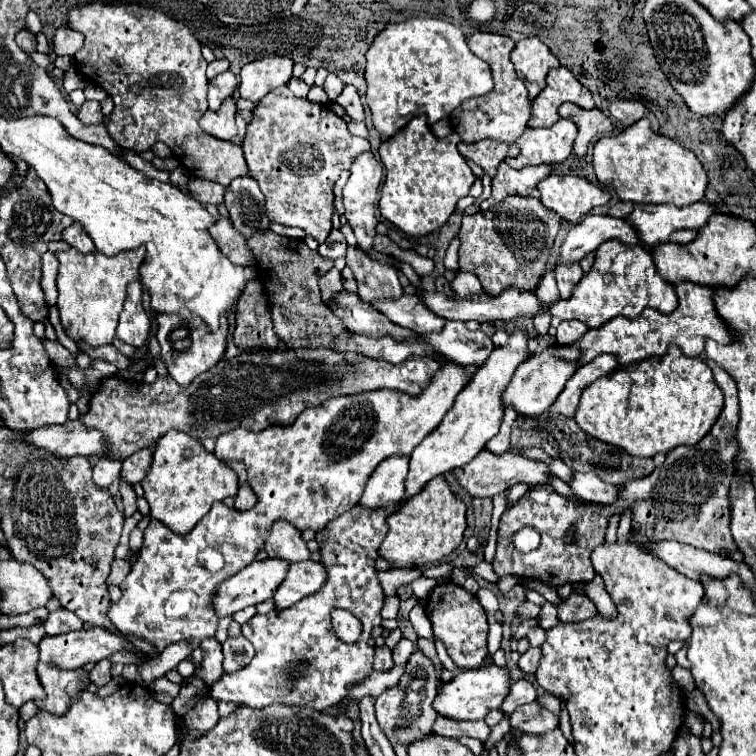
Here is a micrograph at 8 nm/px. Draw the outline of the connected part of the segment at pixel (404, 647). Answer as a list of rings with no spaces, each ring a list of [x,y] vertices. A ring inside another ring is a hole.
[[[403,638],[393,650],[393,662],[395,664],[405,664],[413,652],[415,652],[415,646],[407,638]]]

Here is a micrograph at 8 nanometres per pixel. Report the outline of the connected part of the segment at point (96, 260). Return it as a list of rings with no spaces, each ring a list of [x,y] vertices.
[[[69,248],[67,252],[57,252],[59,260],[57,308],[65,334],[71,340],[89,344],[93,348],[113,342],[119,312],[125,302],[125,288],[129,282],[139,278],[139,266],[143,262],[143,256],[145,256],[143,248],[121,252],[111,258],[97,250],[91,254],[81,254],[75,248]]]

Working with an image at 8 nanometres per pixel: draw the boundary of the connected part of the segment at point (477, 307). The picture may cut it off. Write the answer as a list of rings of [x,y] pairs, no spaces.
[[[507,288],[503,290],[503,294],[499,296],[487,296],[487,294],[481,294],[481,296],[473,296],[473,298],[447,298],[445,294],[441,292],[421,292],[421,300],[425,302],[425,306],[435,312],[437,316],[443,316],[447,320],[477,320],[477,322],[497,322],[497,320],[515,320],[515,318],[533,318],[537,316],[543,306],[539,304],[537,296],[529,290],[519,290],[519,288]]]

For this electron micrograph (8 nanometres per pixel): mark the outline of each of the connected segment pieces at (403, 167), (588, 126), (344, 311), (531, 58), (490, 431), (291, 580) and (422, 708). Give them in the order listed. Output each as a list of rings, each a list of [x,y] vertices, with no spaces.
[[[425,116],[413,118],[399,134],[383,140],[379,158],[387,168],[387,176],[379,200],[381,216],[409,236],[425,236],[443,226],[455,212],[457,200],[467,196],[477,180],[463,154],[457,150],[460,141],[457,132],[437,138]]]
[[[567,102],[567,104],[561,104],[559,116],[561,118],[571,118],[579,128],[579,134],[577,134],[575,144],[573,144],[573,152],[577,156],[583,156],[587,152],[587,146],[595,136],[611,134],[613,128],[615,128],[613,122],[599,108],[583,110],[583,108]]]
[[[347,290],[339,292],[335,298],[333,312],[355,334],[391,334],[393,338],[419,338],[413,330],[395,326],[389,318],[385,318],[385,314],[379,314],[379,310],[375,310],[371,304],[363,302],[357,294],[351,294]]]
[[[539,38],[519,40],[515,44],[511,60],[515,64],[517,76],[521,76],[529,88],[529,98],[535,98],[543,90],[547,72],[559,66],[557,56]]]
[[[515,328],[515,332],[509,338],[507,346],[495,348],[487,362],[475,372],[471,384],[467,384],[455,398],[455,404],[445,414],[443,422],[413,450],[411,464],[409,464],[409,476],[405,480],[407,494],[405,498],[417,494],[431,478],[445,474],[457,466],[463,466],[475,458],[475,454],[485,446],[487,440],[491,440],[495,434],[499,434],[505,406],[503,406],[503,390],[511,382],[511,376],[515,368],[531,358],[533,352],[527,348],[527,330]]]
[[[313,560],[295,562],[291,564],[287,578],[273,596],[275,606],[289,608],[295,602],[299,602],[303,596],[319,592],[319,588],[323,588],[323,582],[327,582],[327,570],[323,570],[321,562],[313,562]]]
[[[427,660],[421,664],[421,668],[427,668],[427,680],[425,680],[425,686],[415,692],[411,686],[409,686],[409,678],[405,680],[405,690],[403,686],[393,686],[393,688],[387,688],[379,698],[377,698],[377,722],[383,730],[383,734],[387,734],[389,742],[393,746],[397,744],[403,744],[403,746],[409,746],[413,740],[419,740],[419,738],[425,738],[425,736],[433,736],[431,732],[431,726],[435,724],[437,720],[437,714],[435,714],[435,708],[431,708],[431,702],[435,700],[435,686],[437,686],[437,672],[433,668],[433,664]]]

